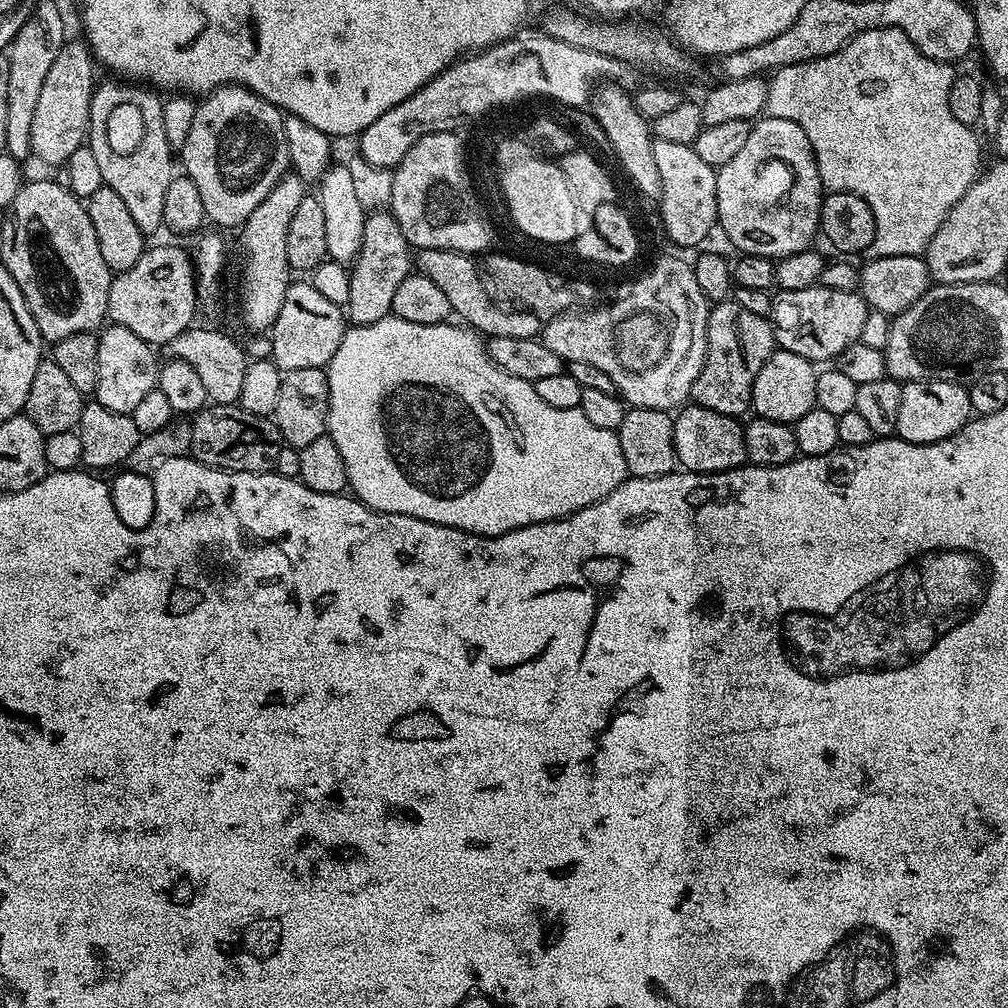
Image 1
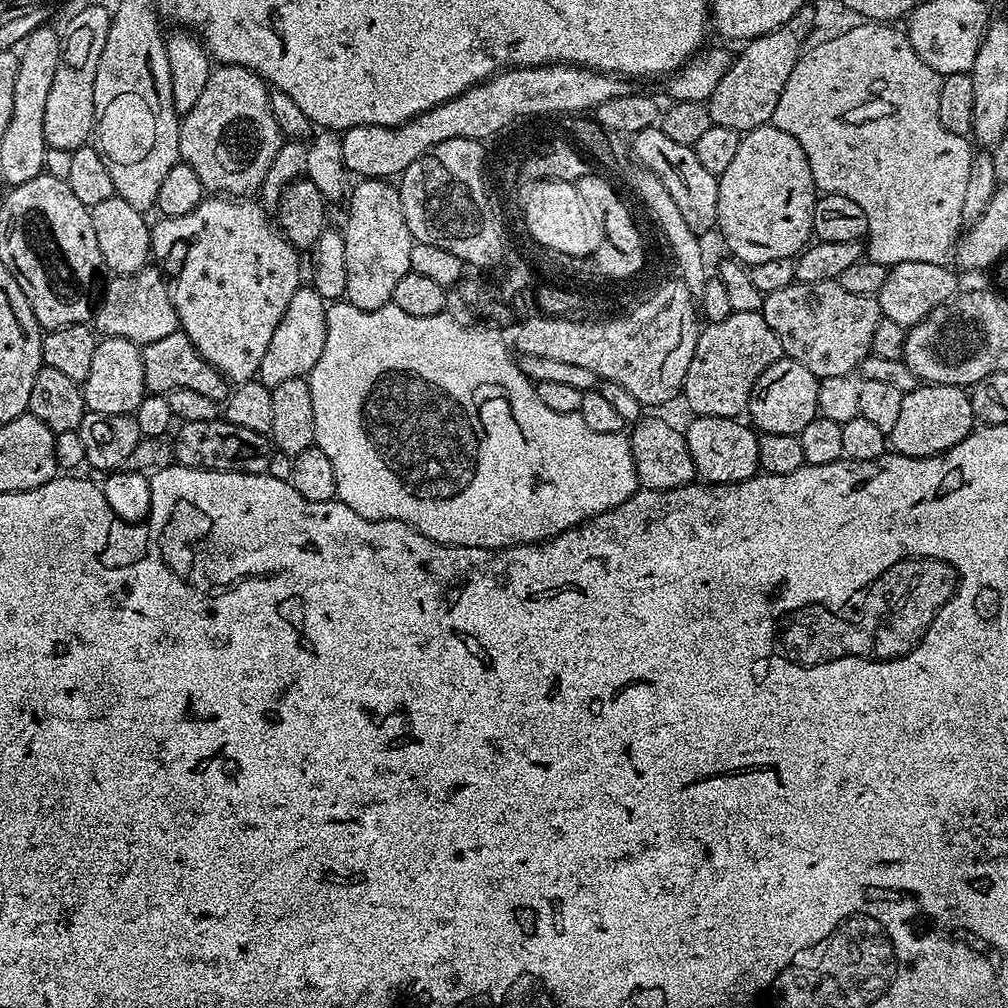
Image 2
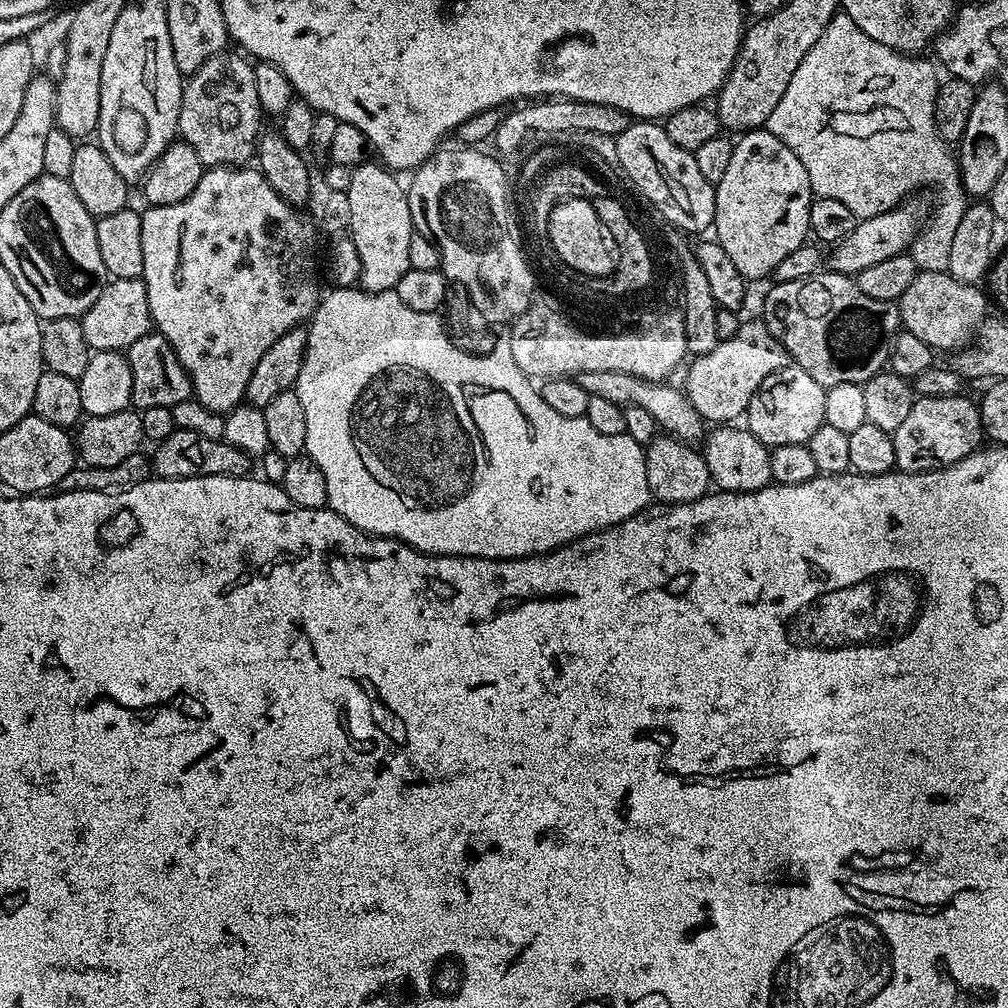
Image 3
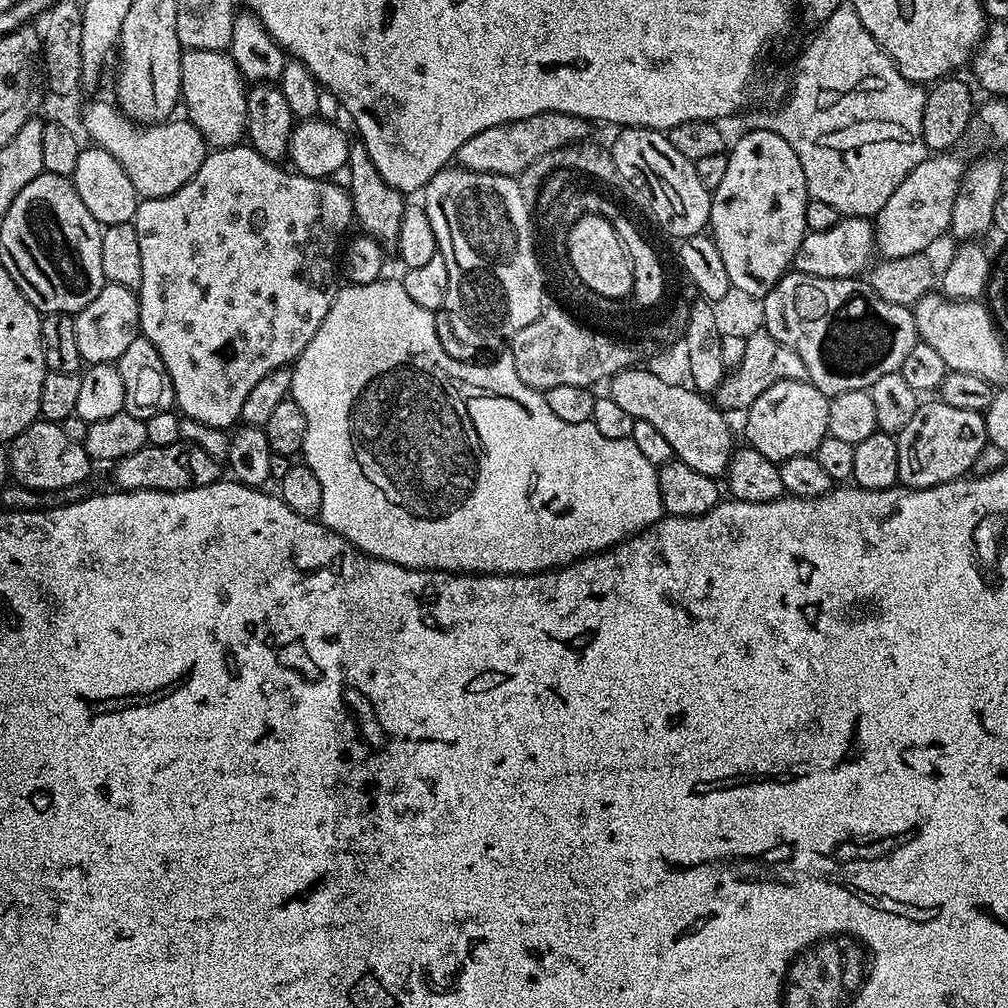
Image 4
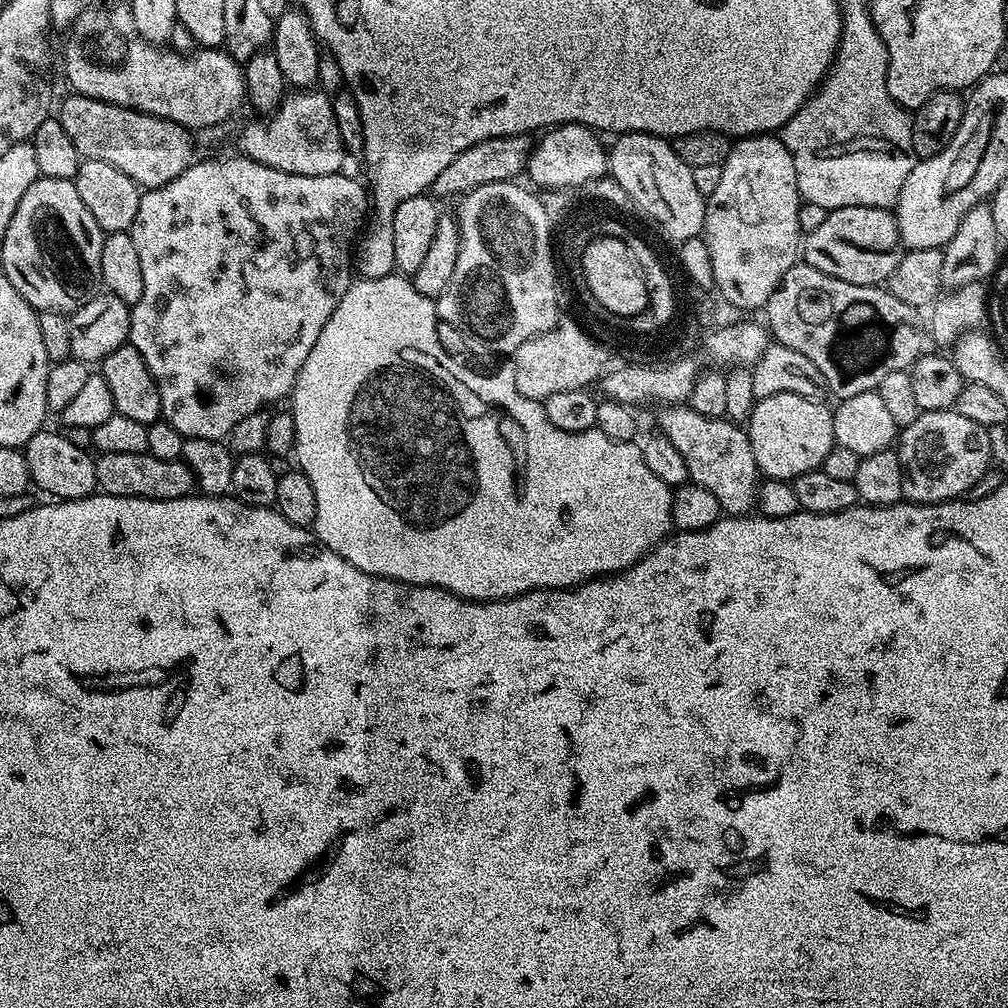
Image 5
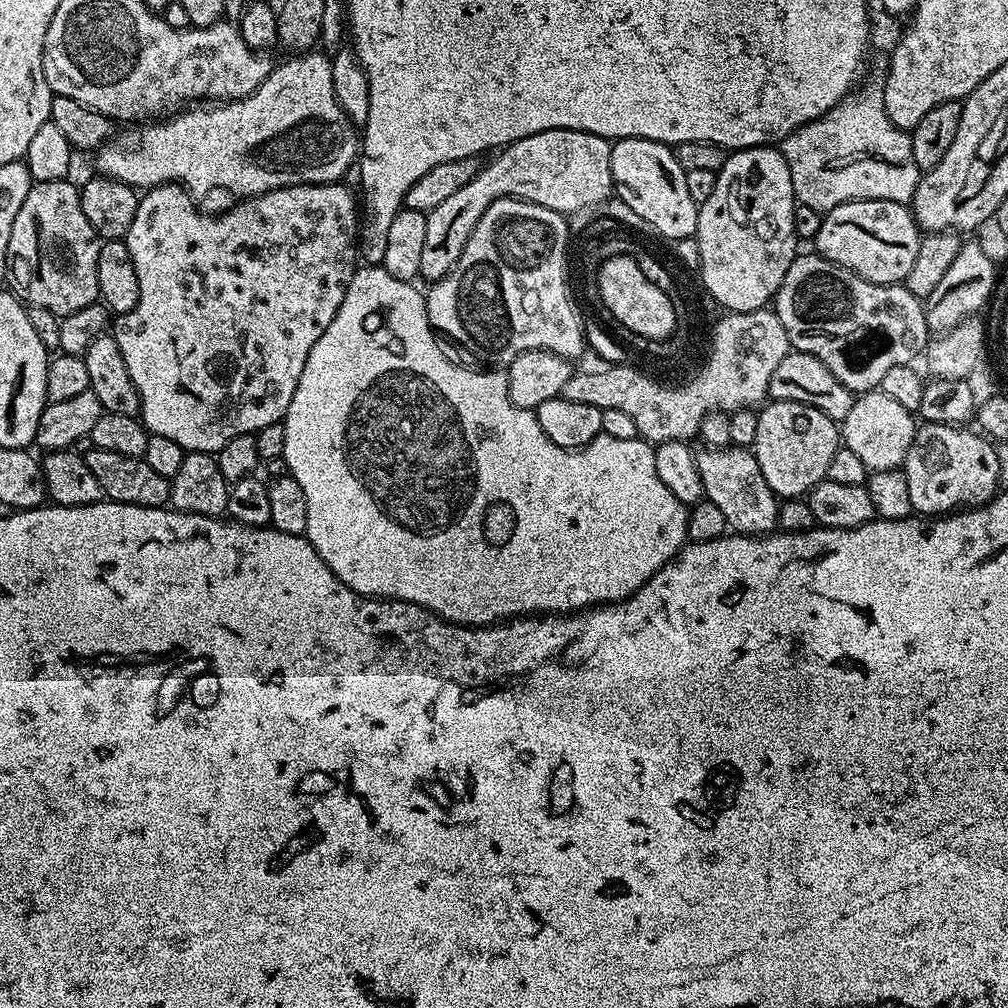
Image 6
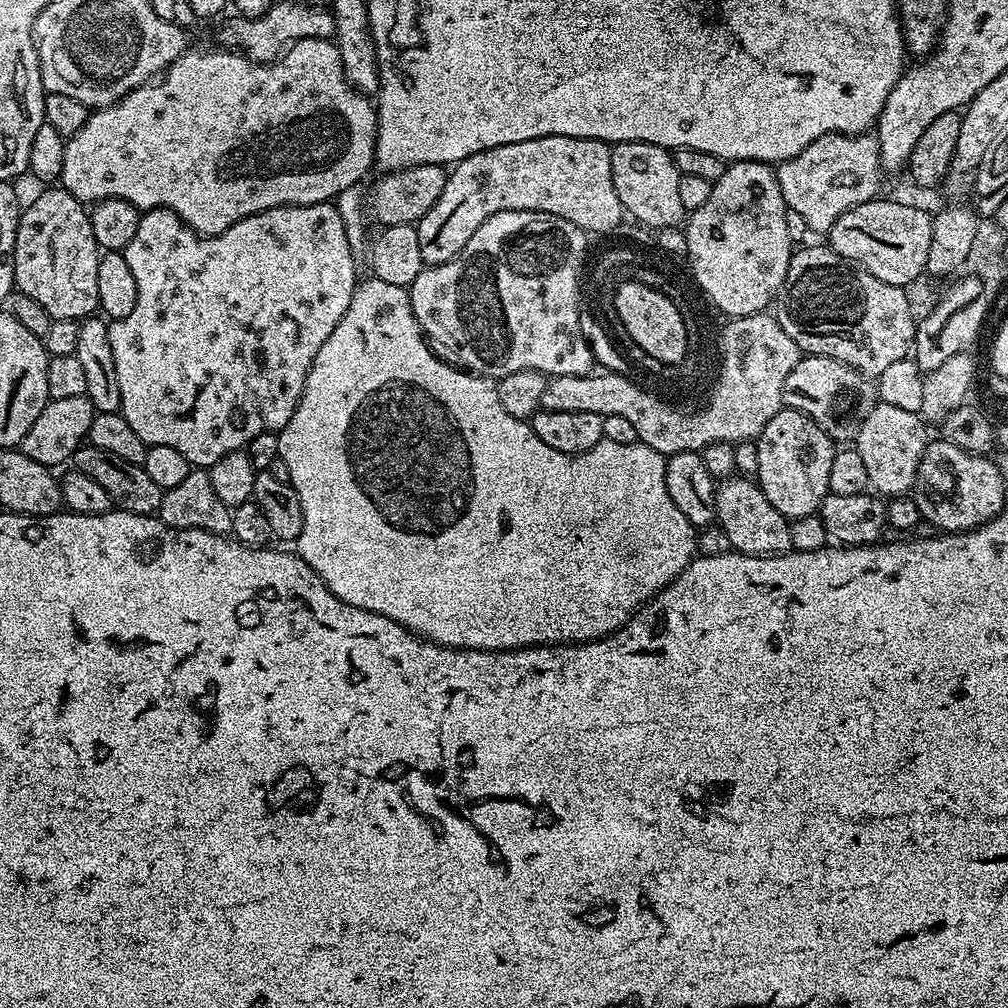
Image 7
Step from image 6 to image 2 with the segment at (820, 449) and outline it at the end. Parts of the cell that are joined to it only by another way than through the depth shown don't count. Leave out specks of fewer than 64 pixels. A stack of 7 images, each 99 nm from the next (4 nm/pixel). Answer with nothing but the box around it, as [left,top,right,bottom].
[746,358,820,436]

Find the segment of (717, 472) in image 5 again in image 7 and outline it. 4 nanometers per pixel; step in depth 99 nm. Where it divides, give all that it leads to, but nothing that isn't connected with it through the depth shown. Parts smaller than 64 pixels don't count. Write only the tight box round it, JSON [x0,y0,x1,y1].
[715,474,793,556]

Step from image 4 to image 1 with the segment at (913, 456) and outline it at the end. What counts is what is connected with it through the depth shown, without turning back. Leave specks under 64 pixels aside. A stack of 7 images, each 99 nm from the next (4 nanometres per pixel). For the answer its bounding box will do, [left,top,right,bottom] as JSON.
[895,380,973,444]

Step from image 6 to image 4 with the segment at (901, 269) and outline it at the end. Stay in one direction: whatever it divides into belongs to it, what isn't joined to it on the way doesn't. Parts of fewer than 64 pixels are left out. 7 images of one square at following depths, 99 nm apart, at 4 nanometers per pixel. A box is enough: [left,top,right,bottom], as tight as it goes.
[792,216,876,278]

